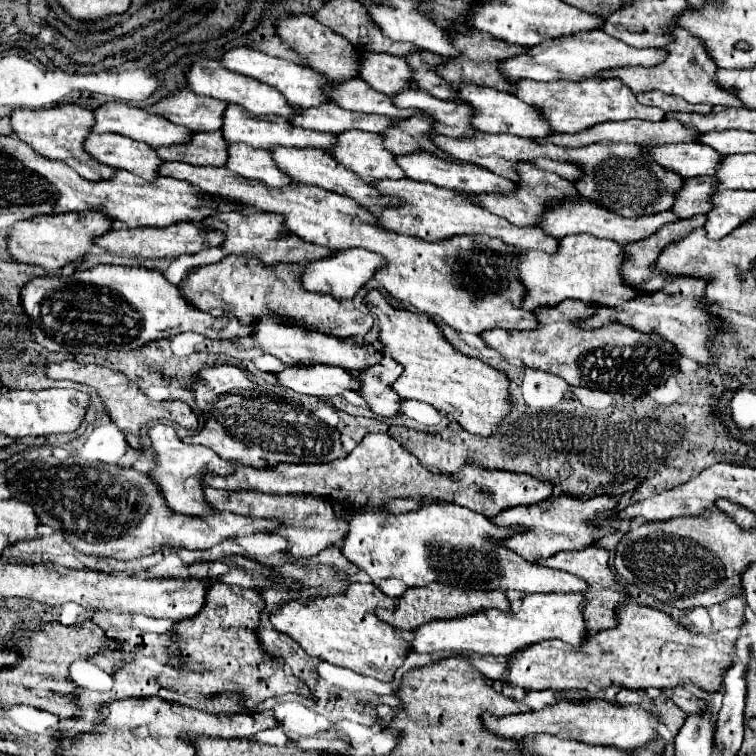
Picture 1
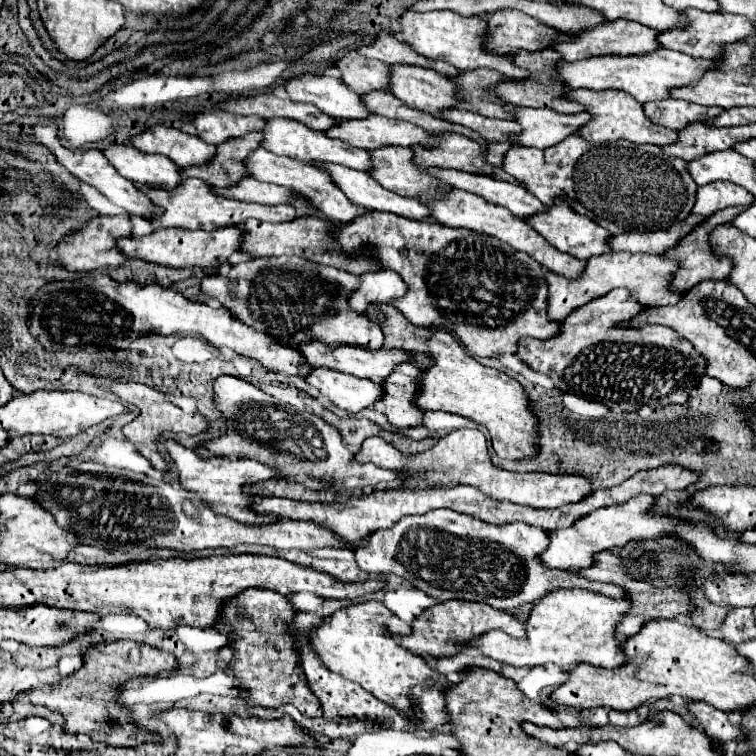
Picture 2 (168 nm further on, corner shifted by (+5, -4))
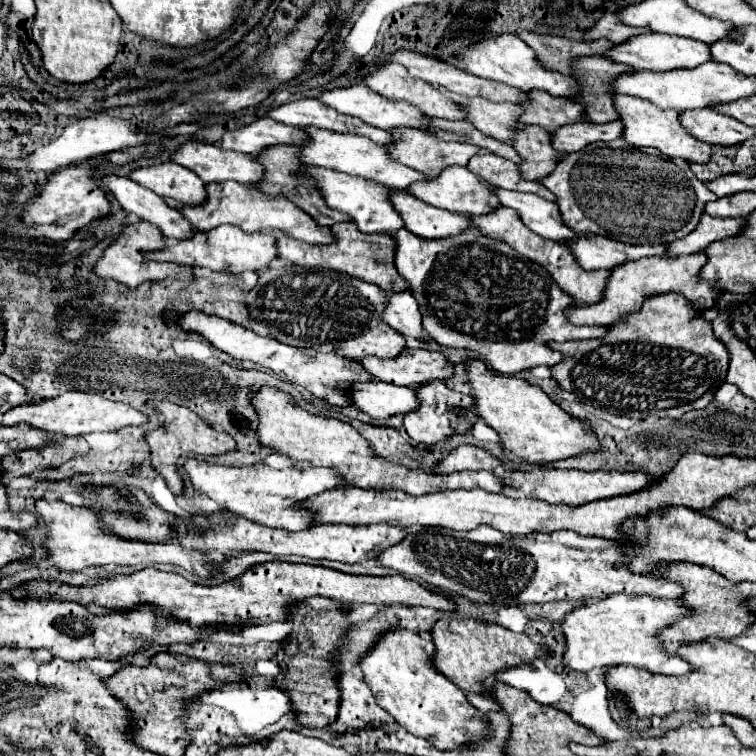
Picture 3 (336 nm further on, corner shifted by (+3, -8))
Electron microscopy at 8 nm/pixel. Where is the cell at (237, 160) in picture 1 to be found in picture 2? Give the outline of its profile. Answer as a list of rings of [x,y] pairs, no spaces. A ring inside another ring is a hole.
[[[264,148],[254,150],[244,164],[250,170],[252,178],[258,178],[260,182],[290,186],[290,190],[298,190],[298,194],[306,194],[306,198],[310,198],[314,202],[314,206],[318,206],[318,210],[334,222],[352,222],[358,214],[370,212],[368,208],[362,208],[362,206],[350,202],[346,198],[346,194],[342,194],[342,190],[334,184],[334,180],[330,178],[330,172],[320,168],[320,166],[314,166],[314,164],[308,164],[308,162],[298,162],[294,158],[282,158],[282,156],[270,154]]]

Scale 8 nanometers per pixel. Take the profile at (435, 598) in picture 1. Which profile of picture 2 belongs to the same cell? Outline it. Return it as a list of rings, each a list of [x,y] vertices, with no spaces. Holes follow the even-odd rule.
[[[448,600],[448,602],[436,604],[428,610],[424,610],[424,614],[420,618],[416,618],[412,630],[414,632],[410,636],[392,636],[392,638],[398,646],[402,646],[422,658],[424,656],[432,656],[432,658],[456,656],[462,650],[462,646],[466,646],[472,638],[478,638],[490,630],[504,630],[506,634],[510,634],[514,638],[526,636],[524,624],[518,622],[512,614],[508,614],[504,610],[496,610],[482,602],[466,602],[466,600]]]

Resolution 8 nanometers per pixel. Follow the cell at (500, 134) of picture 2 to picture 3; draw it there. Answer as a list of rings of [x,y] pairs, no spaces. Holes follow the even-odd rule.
[[[520,126],[514,130],[514,150],[520,154],[520,176],[526,180],[544,178],[556,164],[560,152],[550,146],[550,132],[540,126]]]

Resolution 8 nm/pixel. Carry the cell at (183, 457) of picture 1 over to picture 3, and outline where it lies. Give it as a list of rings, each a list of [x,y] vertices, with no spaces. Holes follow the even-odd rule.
[[[184,458],[184,470],[190,476],[190,482],[196,490],[206,492],[222,510],[234,512],[246,520],[284,530],[304,530],[312,526],[312,512],[306,508],[296,508],[296,500],[304,500],[316,496],[324,490],[340,486],[340,478],[324,468],[284,468],[274,470],[266,464],[254,466],[224,466],[224,464],[208,464],[198,458]]]

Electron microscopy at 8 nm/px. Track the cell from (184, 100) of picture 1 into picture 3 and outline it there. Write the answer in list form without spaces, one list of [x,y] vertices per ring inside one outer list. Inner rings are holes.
[[[258,118],[256,122],[228,130],[218,142],[226,150],[256,154],[256,150],[264,150],[264,146],[272,144],[300,144],[304,140],[304,132],[282,122],[274,122],[272,118]]]

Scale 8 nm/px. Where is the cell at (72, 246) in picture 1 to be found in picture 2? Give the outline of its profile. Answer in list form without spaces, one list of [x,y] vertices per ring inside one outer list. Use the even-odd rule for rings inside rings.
[[[128,214],[96,216],[82,230],[66,236],[56,246],[56,252],[58,252],[60,264],[72,272],[92,272],[98,268],[120,268],[120,266],[124,266],[126,258],[118,250],[116,242],[118,242],[118,238],[128,238],[128,236],[132,236],[132,220]]]

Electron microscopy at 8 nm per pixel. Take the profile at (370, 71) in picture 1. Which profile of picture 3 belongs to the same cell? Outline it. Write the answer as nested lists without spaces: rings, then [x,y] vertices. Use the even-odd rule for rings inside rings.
[[[474,96],[462,102],[462,112],[466,114],[466,122],[470,122],[476,130],[496,140],[512,140],[512,130],[518,126],[516,118],[522,110],[516,104],[496,104],[486,98]]]

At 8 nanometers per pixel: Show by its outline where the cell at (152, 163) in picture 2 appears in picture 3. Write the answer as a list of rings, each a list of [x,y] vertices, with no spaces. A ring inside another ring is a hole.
[[[176,162],[150,164],[130,172],[130,180],[150,188],[158,196],[170,196],[184,204],[202,204],[206,198],[204,182]]]

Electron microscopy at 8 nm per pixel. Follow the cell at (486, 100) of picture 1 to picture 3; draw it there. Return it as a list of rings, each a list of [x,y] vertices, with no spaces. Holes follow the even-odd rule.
[[[572,122],[568,126],[560,126],[552,132],[552,146],[558,152],[576,152],[584,146],[598,142],[598,140],[616,140],[620,138],[620,122],[606,122],[606,124],[592,124],[592,122]]]

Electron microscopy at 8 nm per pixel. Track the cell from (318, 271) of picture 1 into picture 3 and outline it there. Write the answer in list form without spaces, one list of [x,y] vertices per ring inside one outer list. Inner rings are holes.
[[[410,290],[386,294],[386,304],[380,314],[380,320],[404,336],[428,340],[422,328],[422,314],[418,310],[418,302]]]

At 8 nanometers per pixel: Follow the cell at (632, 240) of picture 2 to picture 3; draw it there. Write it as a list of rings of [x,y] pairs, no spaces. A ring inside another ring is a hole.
[[[702,214],[696,230],[692,230],[688,236],[668,244],[666,256],[682,256],[682,254],[696,254],[702,252],[704,246],[728,238],[728,234],[736,234],[744,226],[744,218],[714,218],[710,214]]]

